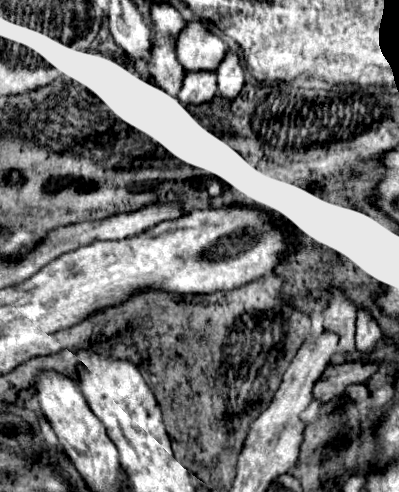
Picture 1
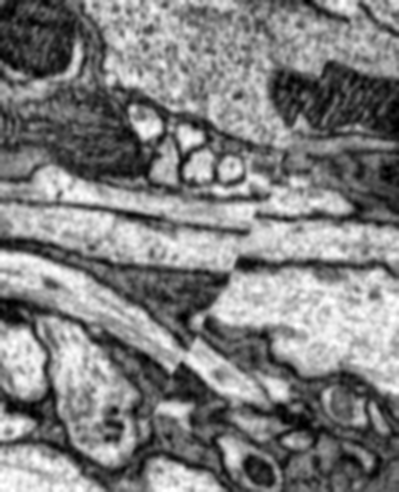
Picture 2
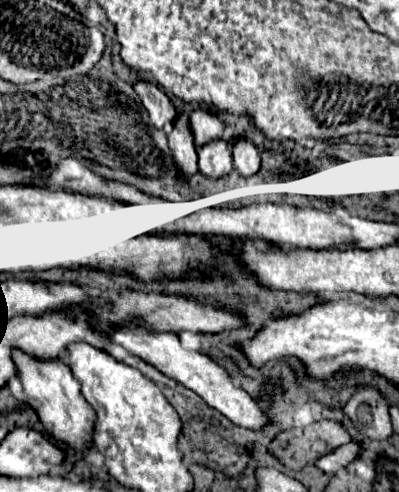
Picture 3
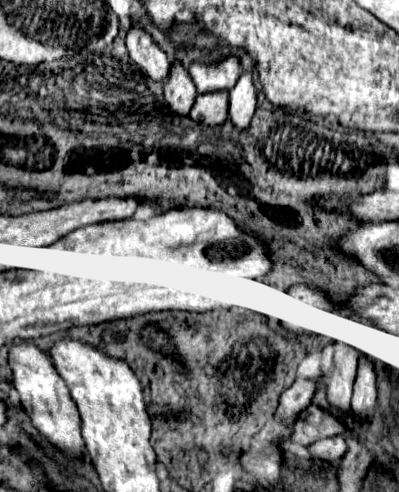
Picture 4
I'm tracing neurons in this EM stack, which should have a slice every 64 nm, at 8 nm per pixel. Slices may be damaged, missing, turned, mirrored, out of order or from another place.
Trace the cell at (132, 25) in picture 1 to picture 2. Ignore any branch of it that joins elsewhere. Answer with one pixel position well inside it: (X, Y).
(145, 122)

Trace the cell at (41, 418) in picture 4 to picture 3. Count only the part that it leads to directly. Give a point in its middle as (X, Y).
(63, 412)

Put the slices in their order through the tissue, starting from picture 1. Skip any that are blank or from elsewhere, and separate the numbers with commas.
1, 4, 3, 2

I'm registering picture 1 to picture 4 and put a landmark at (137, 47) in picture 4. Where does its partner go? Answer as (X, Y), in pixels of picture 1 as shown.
(120, 34)

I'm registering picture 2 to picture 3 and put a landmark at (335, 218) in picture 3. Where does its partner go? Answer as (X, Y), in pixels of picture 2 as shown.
(321, 192)

